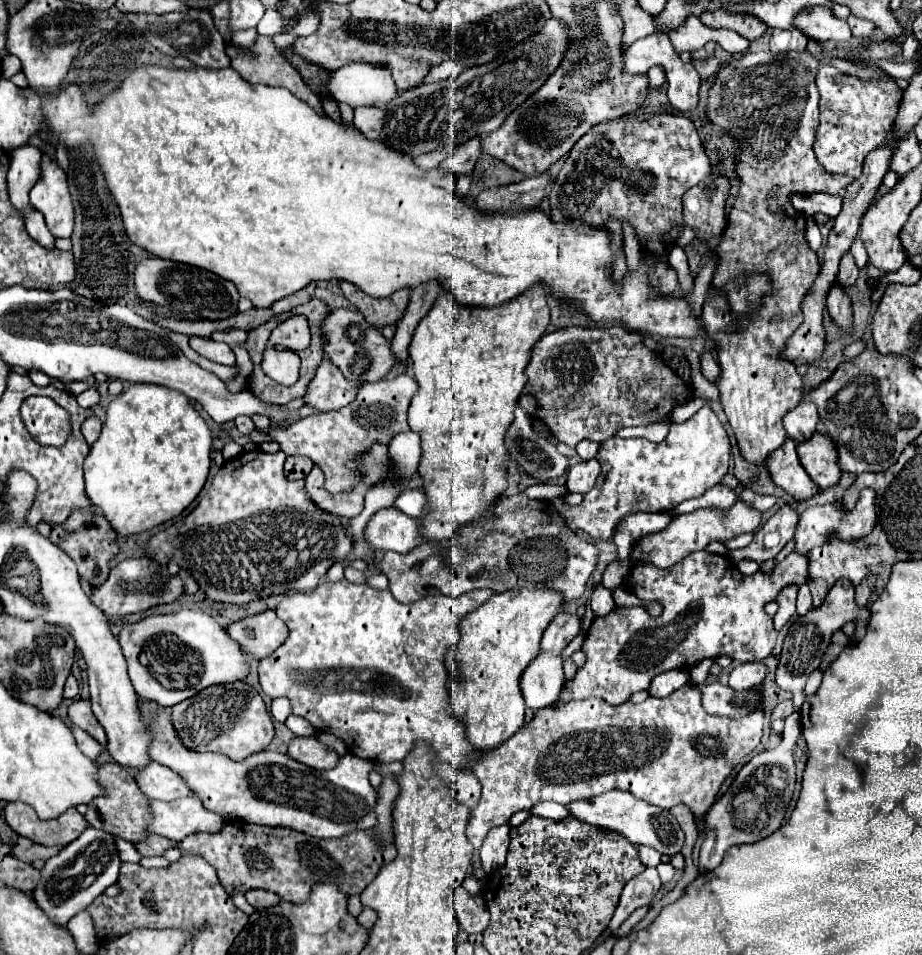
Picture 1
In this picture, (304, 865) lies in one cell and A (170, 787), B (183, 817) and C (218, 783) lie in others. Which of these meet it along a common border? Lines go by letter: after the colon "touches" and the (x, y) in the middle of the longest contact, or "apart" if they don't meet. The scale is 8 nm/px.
A: apart
B: touches (203, 831)
C: touches (296, 830)

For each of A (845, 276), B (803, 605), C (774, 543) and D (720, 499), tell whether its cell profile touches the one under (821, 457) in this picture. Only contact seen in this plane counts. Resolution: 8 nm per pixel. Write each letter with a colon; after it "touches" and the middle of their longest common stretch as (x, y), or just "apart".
A: apart
B: apart
C: apart
D: apart

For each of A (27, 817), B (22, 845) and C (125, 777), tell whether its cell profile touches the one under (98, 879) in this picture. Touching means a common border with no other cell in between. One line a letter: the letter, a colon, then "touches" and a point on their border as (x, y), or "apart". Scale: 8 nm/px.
A: touches (76, 838)
B: touches (54, 855)
C: touches (103, 830)

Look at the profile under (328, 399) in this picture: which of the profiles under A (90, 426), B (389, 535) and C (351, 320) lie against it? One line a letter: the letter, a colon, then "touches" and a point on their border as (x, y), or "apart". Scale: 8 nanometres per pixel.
A: apart
B: apart
C: touches (340, 370)

